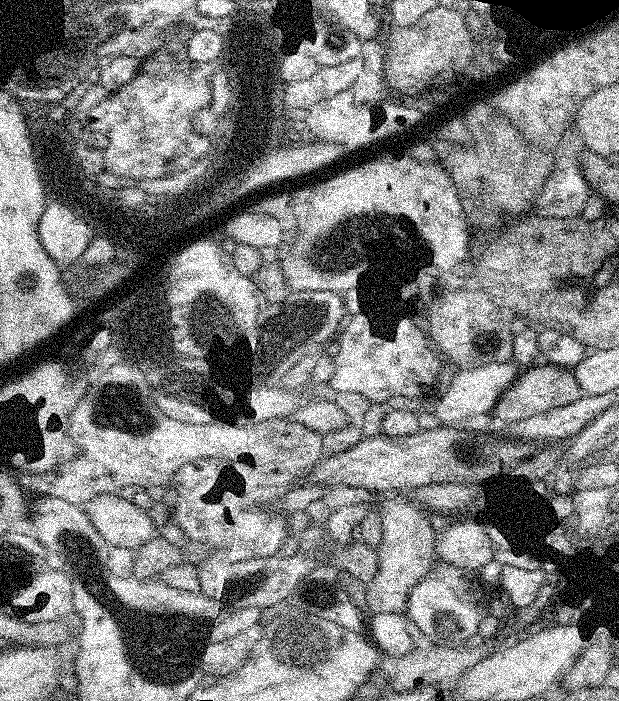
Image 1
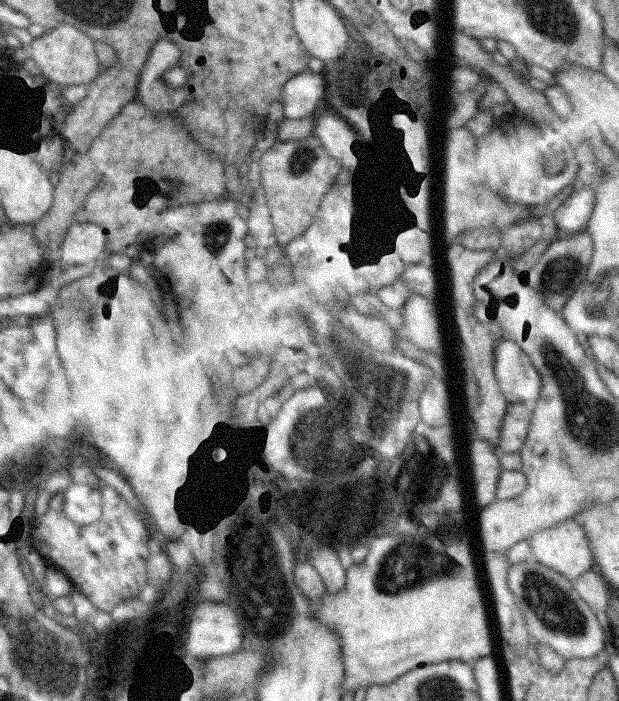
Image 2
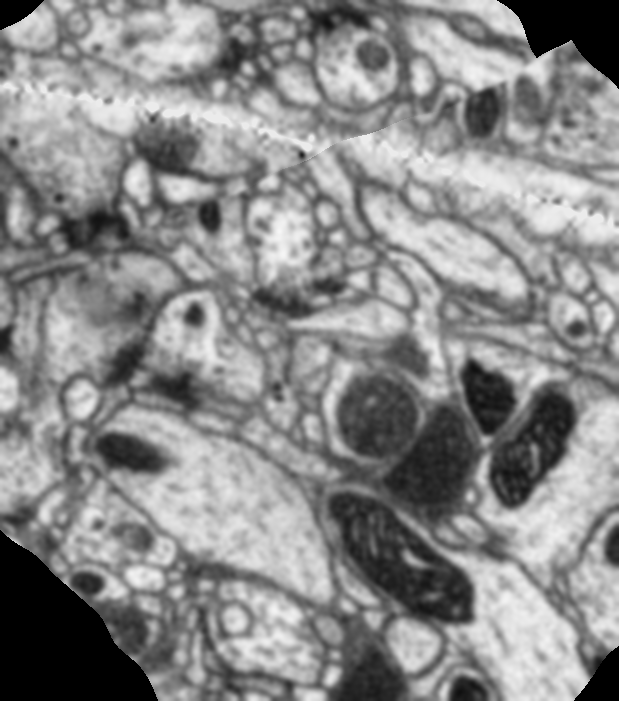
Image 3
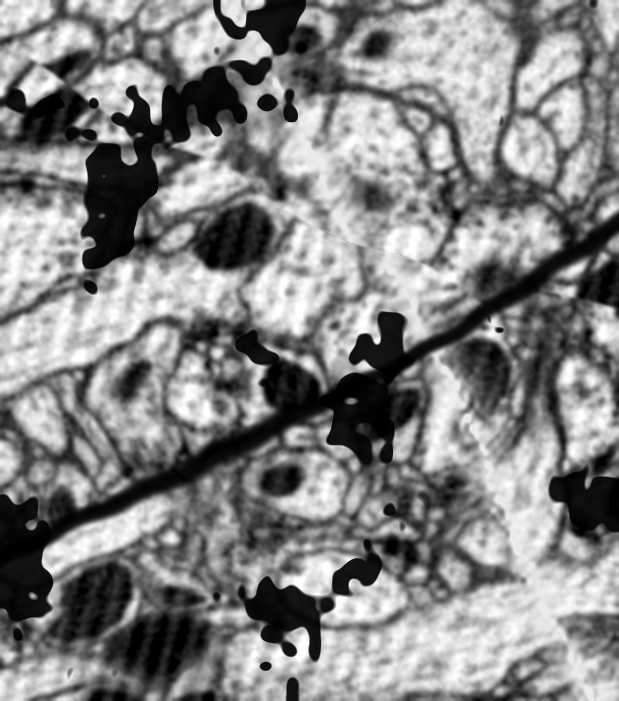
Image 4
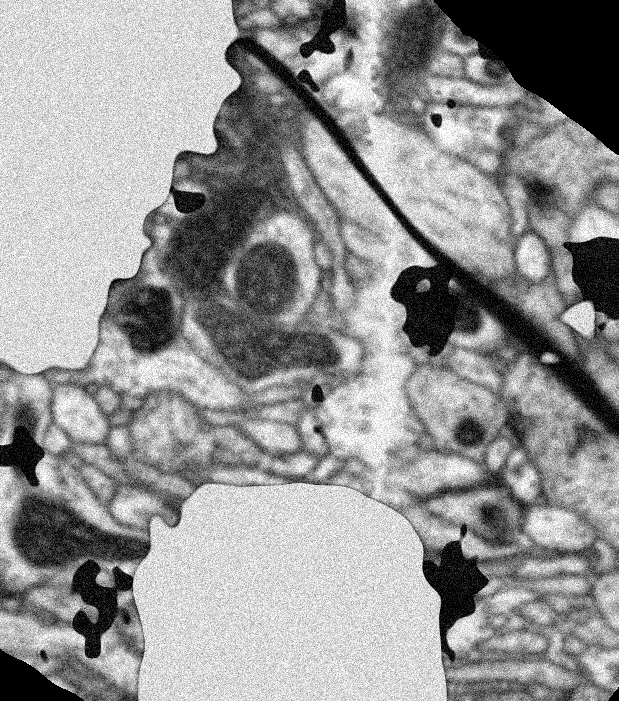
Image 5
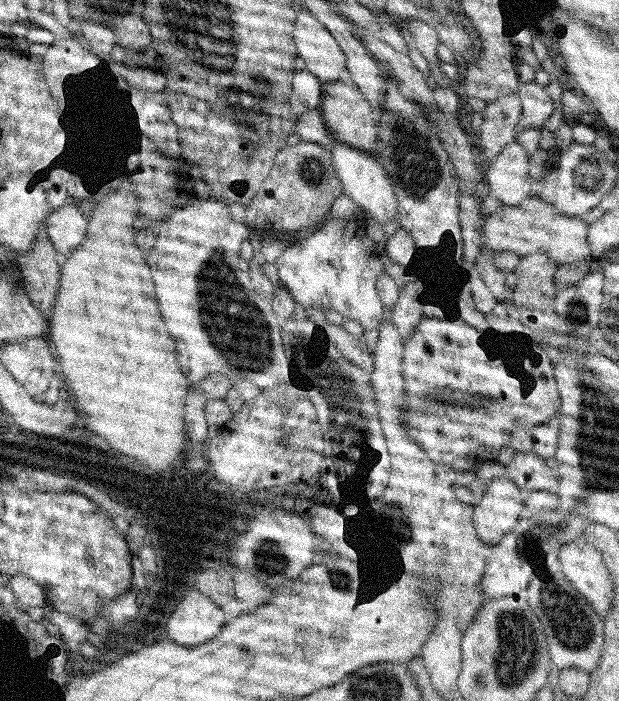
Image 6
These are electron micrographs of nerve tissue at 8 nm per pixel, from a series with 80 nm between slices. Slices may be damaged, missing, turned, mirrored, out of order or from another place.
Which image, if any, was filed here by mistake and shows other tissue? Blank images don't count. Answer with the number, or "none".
4

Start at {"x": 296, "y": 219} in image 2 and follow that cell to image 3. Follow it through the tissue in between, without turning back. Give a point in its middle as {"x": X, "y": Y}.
{"x": 214, "y": 225}

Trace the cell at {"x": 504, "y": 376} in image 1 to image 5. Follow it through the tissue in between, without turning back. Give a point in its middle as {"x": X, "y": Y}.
{"x": 430, "y": 473}

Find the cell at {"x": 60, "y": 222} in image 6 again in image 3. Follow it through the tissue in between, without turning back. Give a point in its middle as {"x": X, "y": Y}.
{"x": 81, "y": 399}

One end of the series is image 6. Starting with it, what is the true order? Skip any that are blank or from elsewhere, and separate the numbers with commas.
6, 1, 5, 2, 3

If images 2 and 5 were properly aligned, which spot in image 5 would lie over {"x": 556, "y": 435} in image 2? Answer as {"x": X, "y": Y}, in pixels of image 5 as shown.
{"x": 67, "y": 502}

